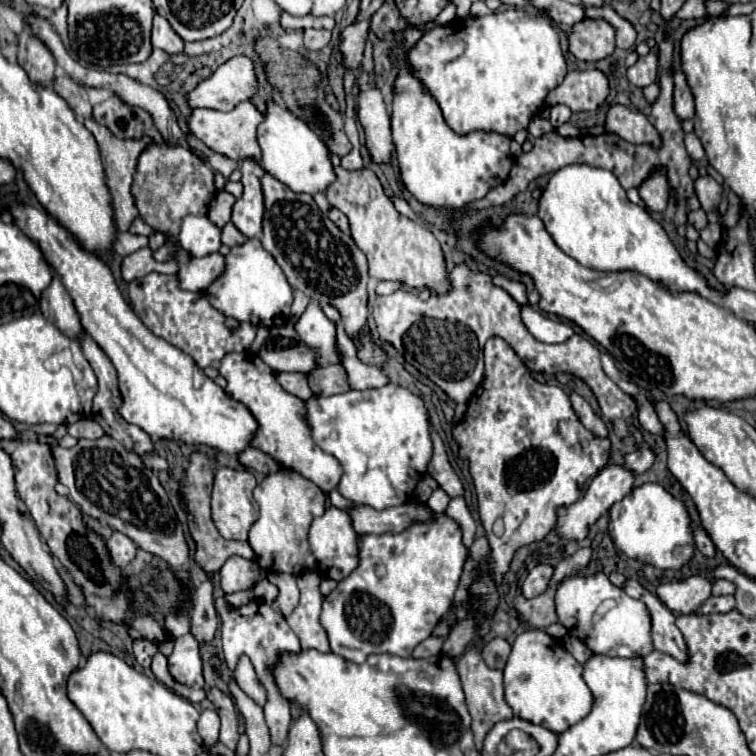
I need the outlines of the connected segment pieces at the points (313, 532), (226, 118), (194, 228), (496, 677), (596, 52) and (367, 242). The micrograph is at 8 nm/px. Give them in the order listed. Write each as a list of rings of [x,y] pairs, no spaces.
[[[330,506],[324,516],[316,518],[310,526],[310,548],[316,556],[316,568],[328,576],[330,568],[336,564],[336,580],[344,580],[358,566],[358,534],[352,526],[352,518],[346,510]]]
[[[242,102],[230,112],[218,112],[218,110],[208,110],[208,108],[196,108],[188,120],[190,132],[200,138],[210,150],[220,152],[236,162],[244,158],[260,160],[260,146],[256,140],[256,128],[264,120],[264,114],[252,104],[252,102]]]
[[[186,216],[178,234],[180,246],[196,258],[220,250],[220,230],[206,216]]]
[[[472,648],[468,650],[460,662],[458,662],[458,674],[464,686],[464,694],[466,694],[466,704],[468,704],[468,712],[472,716],[472,732],[474,732],[474,740],[476,740],[476,748],[482,750],[482,742],[484,736],[488,734],[488,730],[506,718],[512,718],[512,708],[506,704],[504,700],[504,686],[502,686],[502,672],[500,670],[492,670],[484,664],[480,650]]]
[[[584,18],[568,32],[568,50],[578,60],[602,60],[604,56],[610,56],[614,48],[614,28],[602,18]]]
[[[338,166],[336,182],[328,186],[326,196],[330,206],[342,210],[348,216],[352,238],[356,246],[366,254],[368,274],[372,278],[396,280],[408,288],[430,288],[436,294],[446,294],[452,288],[440,242],[428,228],[396,212],[394,204],[384,194],[372,170],[362,168],[350,172]]]

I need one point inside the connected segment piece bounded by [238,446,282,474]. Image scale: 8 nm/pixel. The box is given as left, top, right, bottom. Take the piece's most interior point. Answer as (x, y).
(253, 458)

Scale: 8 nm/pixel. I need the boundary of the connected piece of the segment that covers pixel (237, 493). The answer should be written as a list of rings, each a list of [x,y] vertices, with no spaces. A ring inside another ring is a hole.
[[[218,468],[212,490],[212,522],[226,540],[248,540],[248,530],[258,518],[258,506],[252,496],[256,488],[256,478],[248,470]]]

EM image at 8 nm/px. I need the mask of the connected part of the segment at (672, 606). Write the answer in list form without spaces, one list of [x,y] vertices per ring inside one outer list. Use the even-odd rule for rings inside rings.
[[[694,574],[682,582],[660,584],[656,588],[656,596],[674,614],[692,614],[710,598],[710,588],[712,582],[708,582],[708,576]]]

